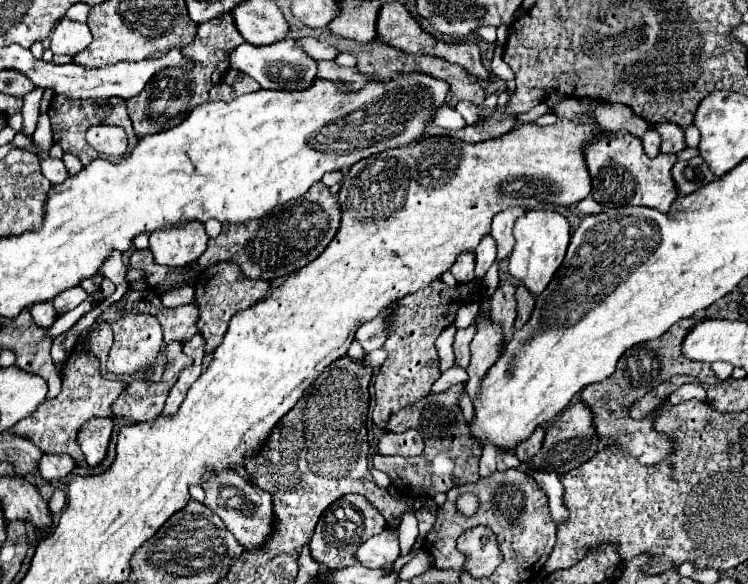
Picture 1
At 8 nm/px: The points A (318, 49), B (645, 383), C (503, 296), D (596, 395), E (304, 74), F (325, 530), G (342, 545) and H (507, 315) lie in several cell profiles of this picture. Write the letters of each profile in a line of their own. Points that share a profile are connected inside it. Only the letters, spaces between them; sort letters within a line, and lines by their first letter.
A
B D
C H
E
F G

